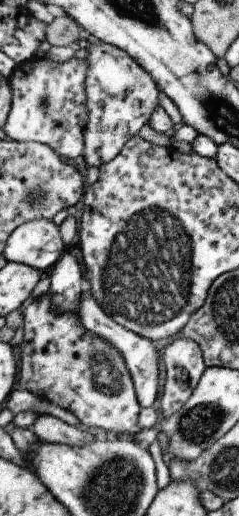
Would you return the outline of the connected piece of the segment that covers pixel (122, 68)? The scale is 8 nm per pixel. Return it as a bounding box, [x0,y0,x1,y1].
[80,41,159,168]

